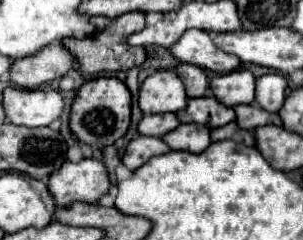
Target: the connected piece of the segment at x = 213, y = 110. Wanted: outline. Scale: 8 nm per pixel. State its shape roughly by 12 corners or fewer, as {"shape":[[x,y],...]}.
{"shape":[[215,96],[189,98],[181,124],[219,128],[235,120]]}

